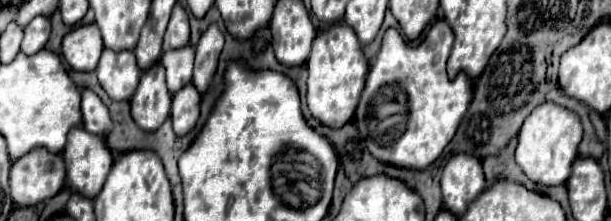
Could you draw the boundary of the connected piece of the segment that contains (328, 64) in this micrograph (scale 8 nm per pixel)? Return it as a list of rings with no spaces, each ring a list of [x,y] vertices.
[[[336,23],[330,29],[320,31],[314,39],[312,53],[306,65],[308,65],[306,105],[312,117],[324,123],[326,127],[344,127],[344,123],[352,121],[354,117],[368,73],[368,61],[362,53],[360,41],[356,39],[356,33],[346,23]]]

